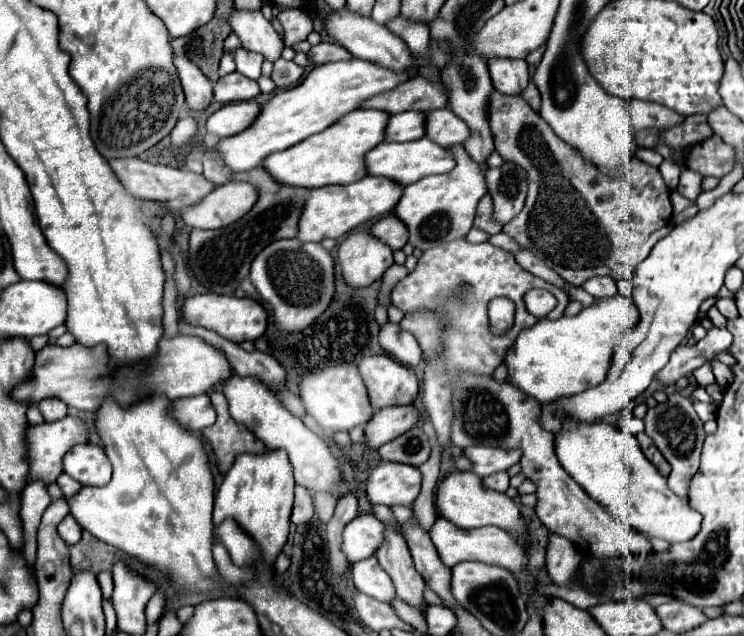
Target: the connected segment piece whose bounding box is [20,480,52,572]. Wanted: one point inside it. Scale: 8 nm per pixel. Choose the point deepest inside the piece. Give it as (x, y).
(35, 499)

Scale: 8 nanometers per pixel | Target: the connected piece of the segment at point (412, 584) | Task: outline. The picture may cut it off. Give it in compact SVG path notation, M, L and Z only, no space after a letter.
M386 526L386 542L376 550L376 558L380 566L388 572L394 582L396 596L424 612L422 592L426 588L424 578L416 572L410 550L400 534L396 534L390 526Z

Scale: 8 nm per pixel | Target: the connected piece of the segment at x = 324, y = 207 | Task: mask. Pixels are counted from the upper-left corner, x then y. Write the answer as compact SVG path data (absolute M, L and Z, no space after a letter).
M368 176L366 180L362 178L358 182L344 186L322 186L318 190L314 188L310 190L310 198L306 200L306 206L302 210L298 240L322 242L324 238L340 238L362 224L368 224L376 218L382 218L384 214L390 214L398 204L402 192L404 186L400 182L394 182L384 176Z

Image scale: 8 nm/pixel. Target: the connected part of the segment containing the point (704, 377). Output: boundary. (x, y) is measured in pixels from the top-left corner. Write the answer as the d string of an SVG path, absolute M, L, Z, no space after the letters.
M708 366L698 368L698 370L694 372L694 378L696 378L698 386L702 386L702 388L706 388L706 386L710 386L710 384L716 382L716 380L714 380L714 374L712 374L712 370L710 370Z

